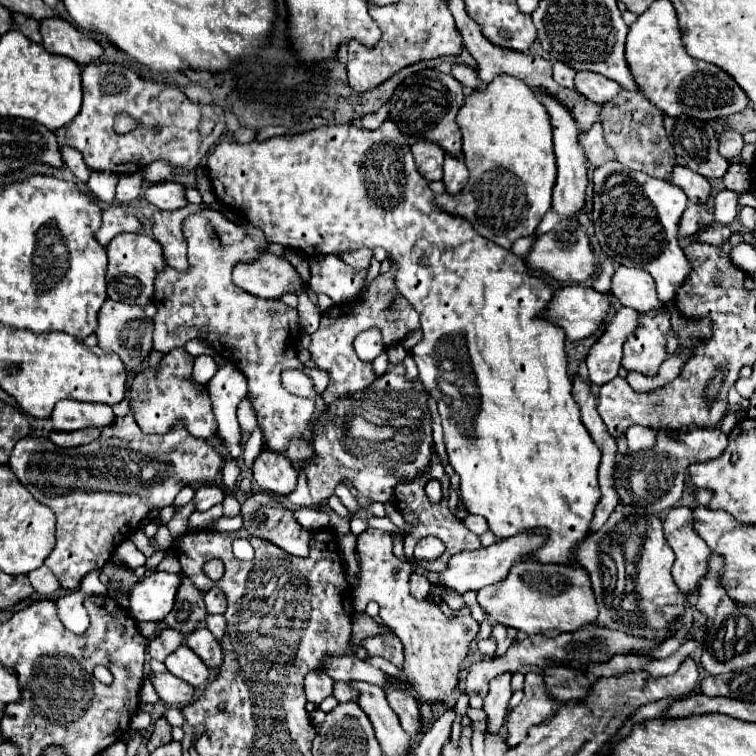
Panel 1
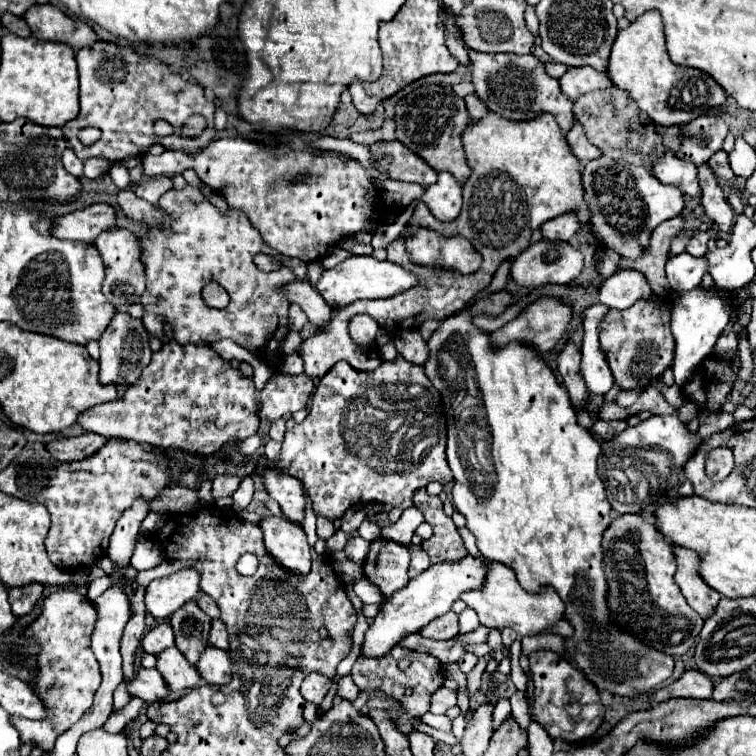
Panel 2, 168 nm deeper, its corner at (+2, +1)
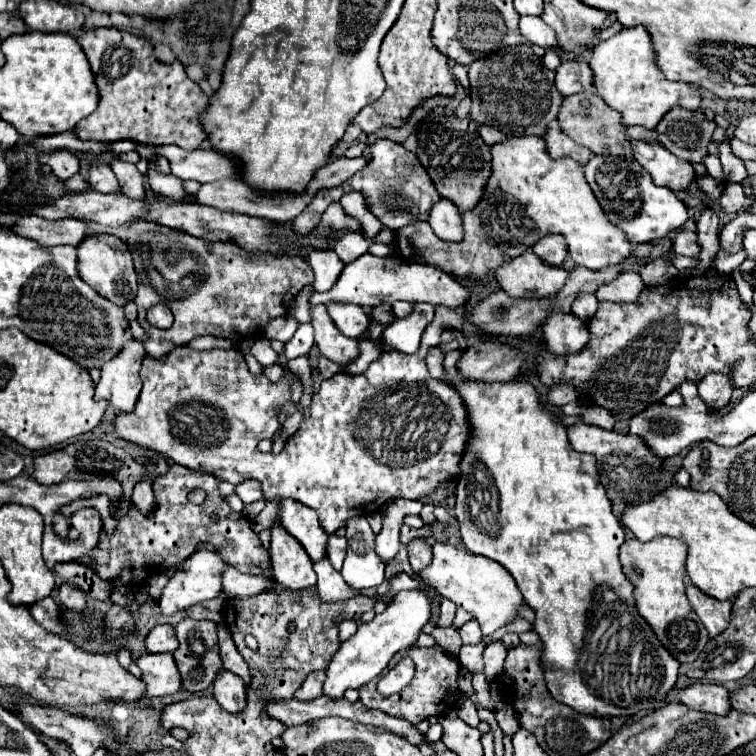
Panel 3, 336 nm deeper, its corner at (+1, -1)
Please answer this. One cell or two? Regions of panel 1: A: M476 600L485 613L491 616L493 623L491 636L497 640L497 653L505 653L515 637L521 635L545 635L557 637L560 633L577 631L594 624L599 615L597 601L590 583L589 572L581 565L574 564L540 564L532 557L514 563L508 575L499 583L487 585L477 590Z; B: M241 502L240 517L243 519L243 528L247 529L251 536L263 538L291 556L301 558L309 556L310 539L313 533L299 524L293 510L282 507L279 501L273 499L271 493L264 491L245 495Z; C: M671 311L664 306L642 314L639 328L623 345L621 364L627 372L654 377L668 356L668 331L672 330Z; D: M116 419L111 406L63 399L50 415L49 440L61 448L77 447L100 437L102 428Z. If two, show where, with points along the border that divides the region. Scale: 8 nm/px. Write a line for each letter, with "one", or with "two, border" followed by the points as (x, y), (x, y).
A: two, border (493, 623), (498, 622), (513, 627), (520, 633)
B: one
C: one
D: two, border (101, 428), (89, 426), (67, 431), (51, 429)

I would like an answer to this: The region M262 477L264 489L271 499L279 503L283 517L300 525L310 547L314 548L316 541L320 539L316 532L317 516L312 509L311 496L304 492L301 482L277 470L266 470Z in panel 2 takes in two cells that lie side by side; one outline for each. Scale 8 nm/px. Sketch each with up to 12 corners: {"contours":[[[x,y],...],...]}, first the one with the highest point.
{"contours":[[[266,470],[264,489],[286,520],[301,525],[304,489],[299,480]],[[303,493],[305,518],[300,525],[307,542],[314,548],[319,540],[316,530],[317,516],[313,512],[311,496]]]}

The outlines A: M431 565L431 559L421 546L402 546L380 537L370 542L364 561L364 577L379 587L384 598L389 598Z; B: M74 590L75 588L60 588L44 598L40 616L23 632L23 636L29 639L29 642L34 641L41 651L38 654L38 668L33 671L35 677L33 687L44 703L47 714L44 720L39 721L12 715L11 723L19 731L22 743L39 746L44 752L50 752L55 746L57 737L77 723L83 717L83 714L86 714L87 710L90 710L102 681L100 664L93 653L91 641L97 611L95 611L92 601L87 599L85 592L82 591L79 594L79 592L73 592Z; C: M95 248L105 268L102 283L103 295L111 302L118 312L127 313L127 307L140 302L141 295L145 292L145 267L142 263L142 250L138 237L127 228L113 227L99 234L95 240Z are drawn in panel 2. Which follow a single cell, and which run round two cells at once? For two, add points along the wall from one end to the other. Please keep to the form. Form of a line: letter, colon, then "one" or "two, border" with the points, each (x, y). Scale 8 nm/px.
A: two, border (408, 547), (410, 556), (407, 573), (410, 578)
B: one
C: one

